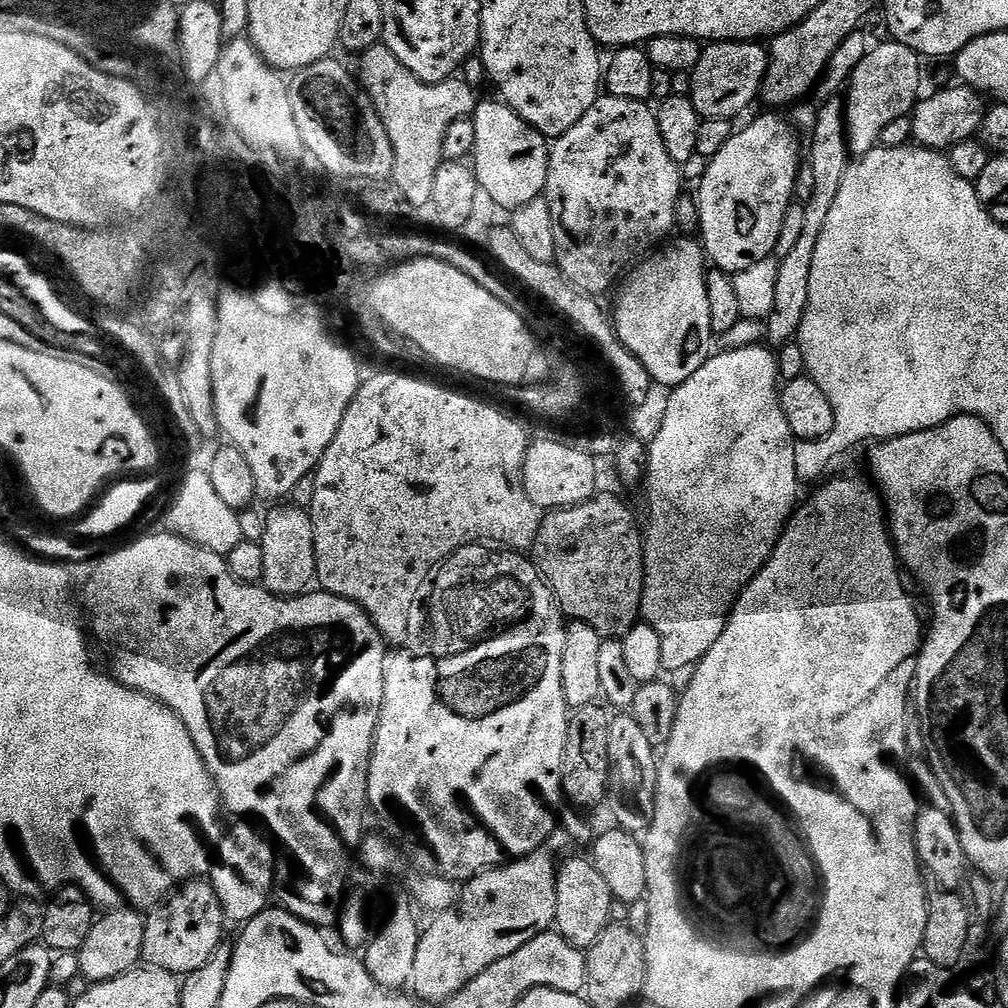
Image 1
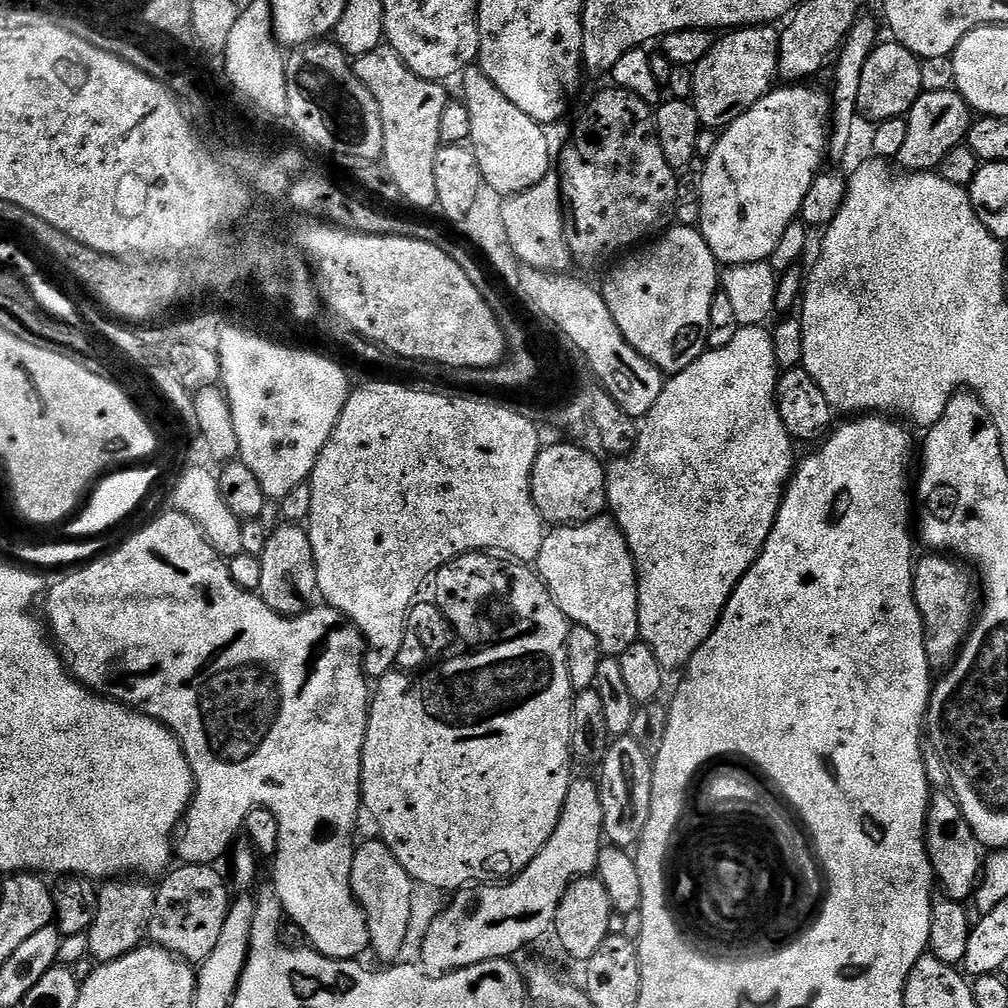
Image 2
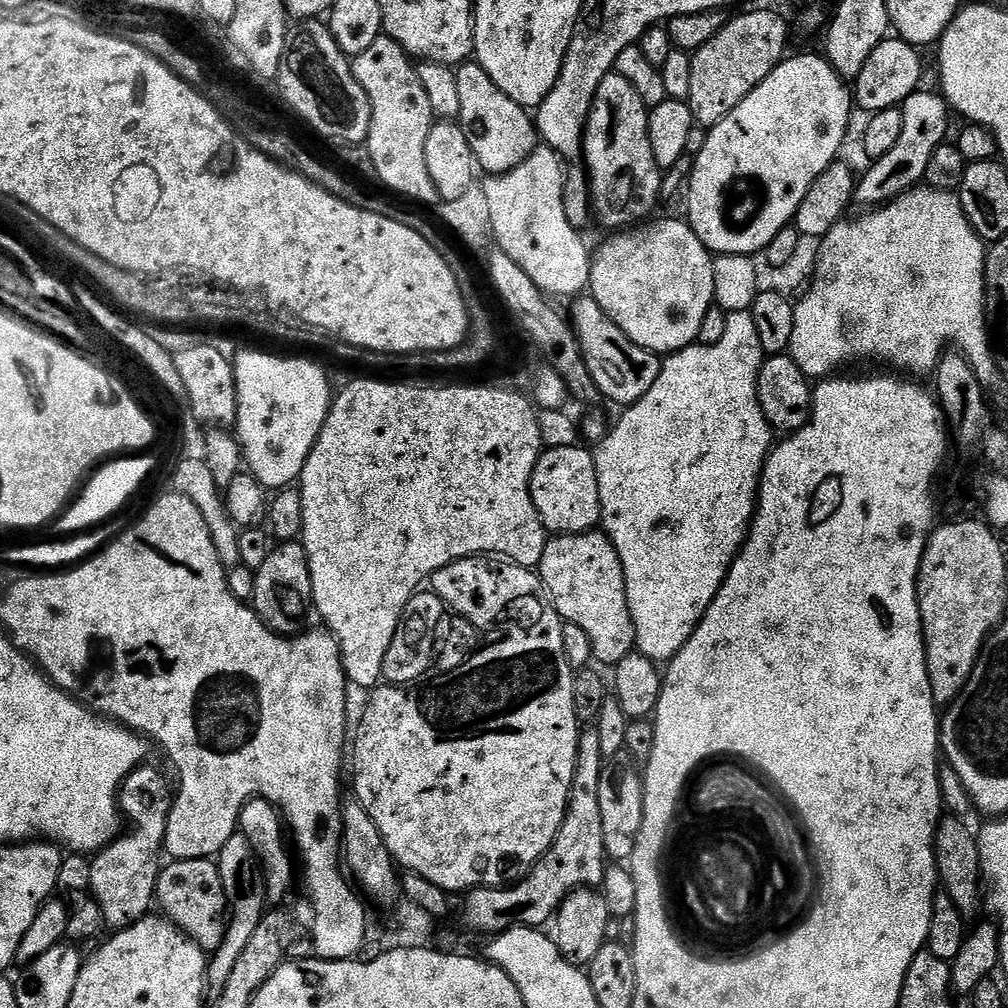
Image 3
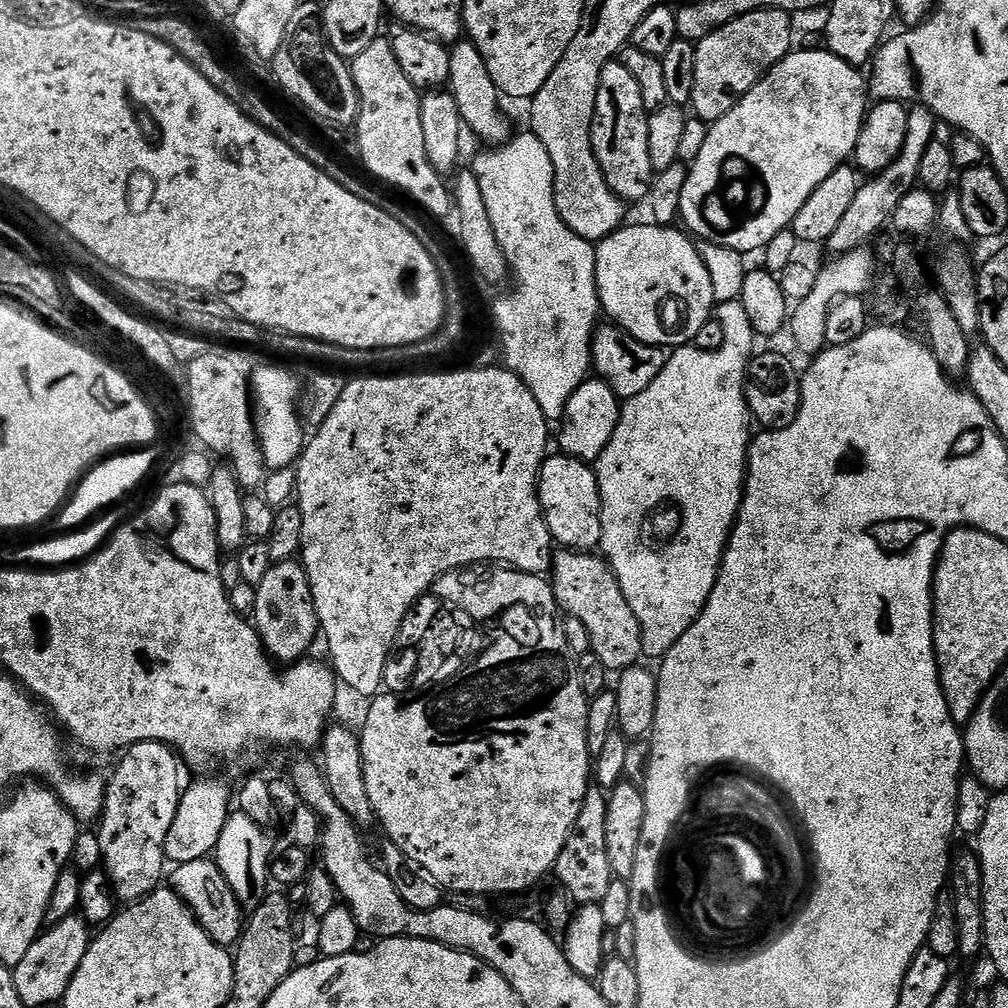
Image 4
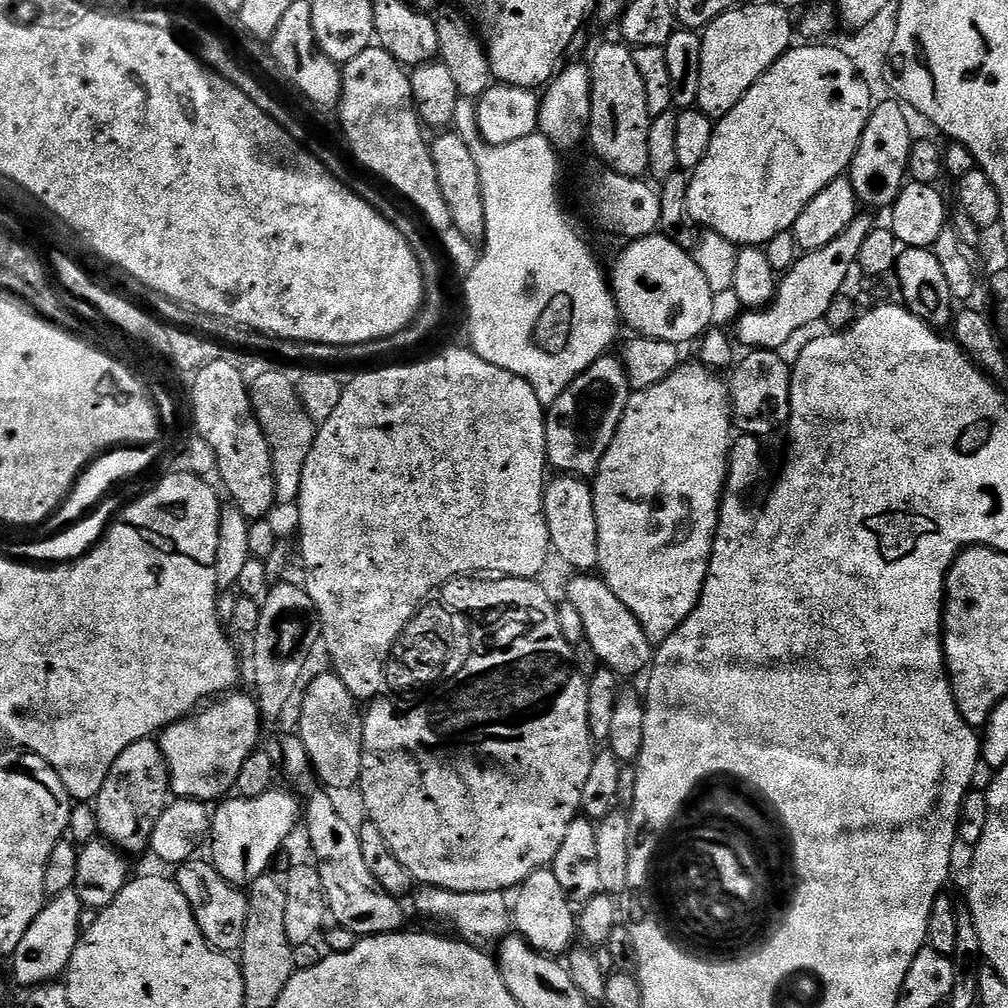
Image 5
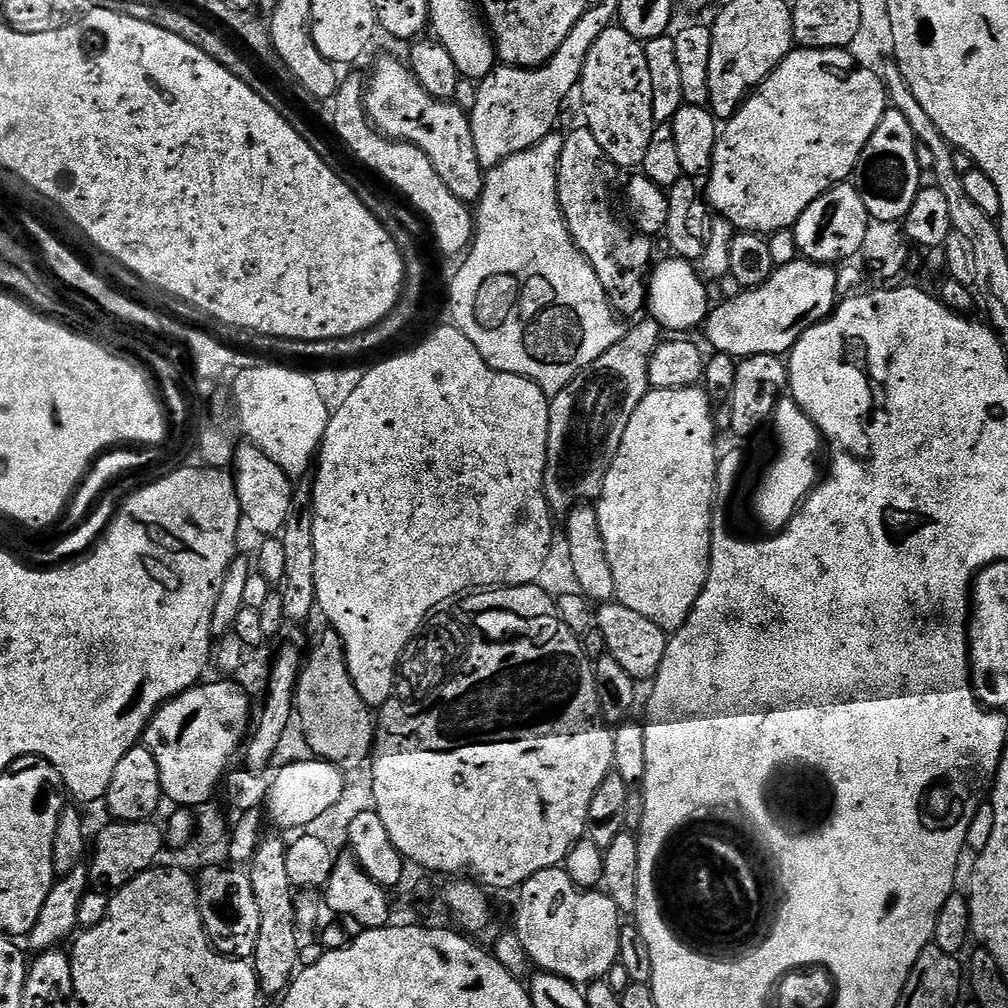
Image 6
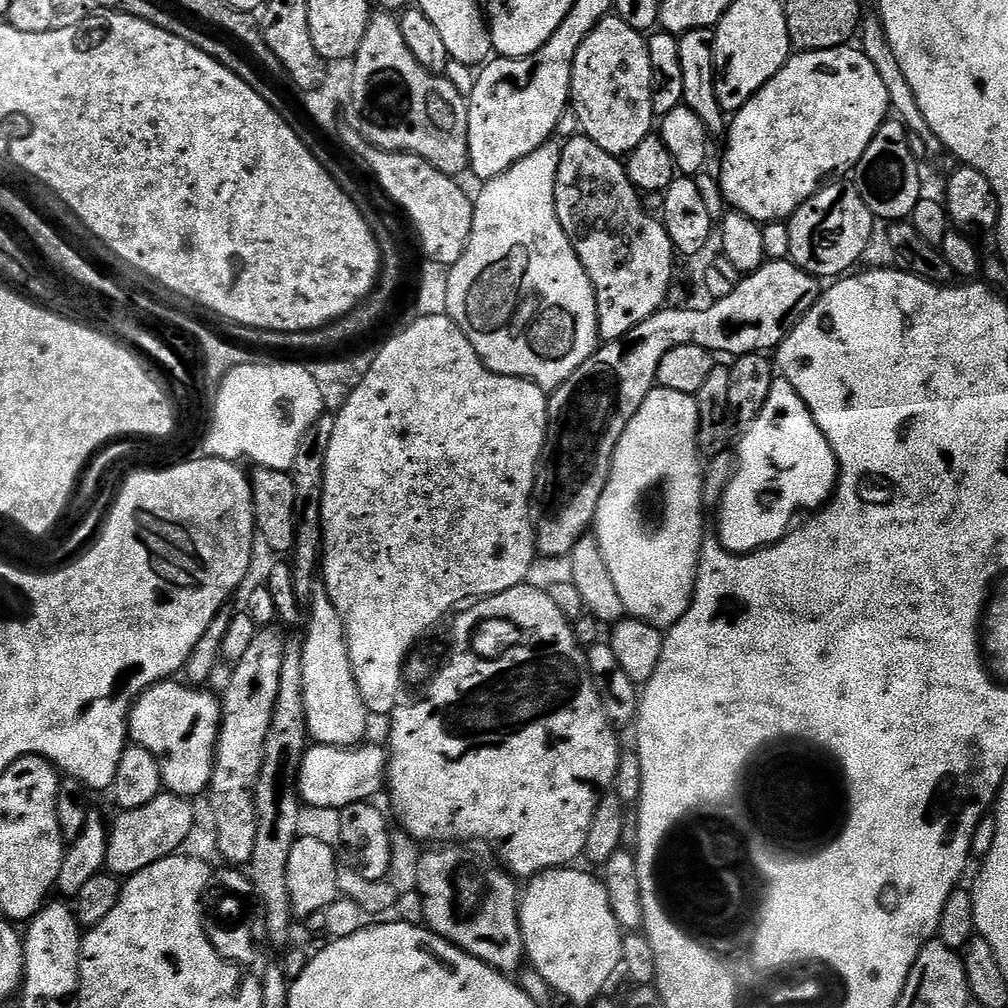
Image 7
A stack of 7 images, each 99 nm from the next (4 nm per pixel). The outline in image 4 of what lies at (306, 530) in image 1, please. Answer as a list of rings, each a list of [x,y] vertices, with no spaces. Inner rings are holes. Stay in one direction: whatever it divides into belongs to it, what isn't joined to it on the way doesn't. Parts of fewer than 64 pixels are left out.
[[[295,559],[273,563],[272,568],[266,570],[266,578],[262,578],[262,582],[255,585],[255,589],[256,611],[254,613],[254,627],[256,633],[260,635],[260,641],[264,644],[265,652],[268,653],[273,661],[279,662],[281,660],[281,665],[284,666],[305,659],[311,653],[308,651],[311,650],[312,643],[318,640],[320,619],[316,613],[310,582],[303,563],[297,562]]]

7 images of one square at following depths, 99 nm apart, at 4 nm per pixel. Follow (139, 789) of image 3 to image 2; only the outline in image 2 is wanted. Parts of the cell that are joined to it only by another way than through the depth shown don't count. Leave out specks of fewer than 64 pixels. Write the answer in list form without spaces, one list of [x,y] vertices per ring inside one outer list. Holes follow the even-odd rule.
[[[109,878],[99,885],[96,913],[87,930],[88,956],[96,962],[117,960],[145,939],[156,901],[156,888],[148,884],[140,878]]]

